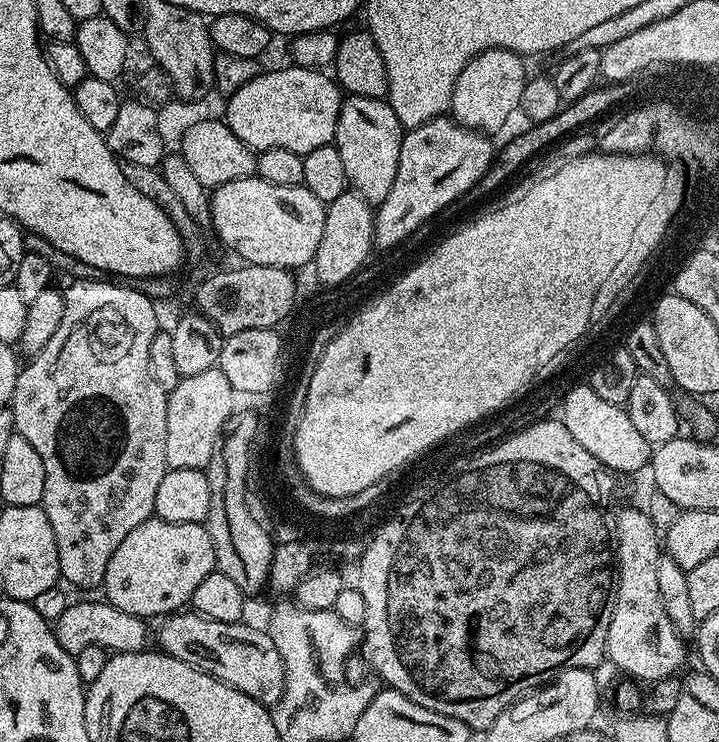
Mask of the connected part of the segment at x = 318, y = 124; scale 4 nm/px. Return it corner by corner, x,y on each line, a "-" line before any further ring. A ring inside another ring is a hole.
287,66
277,72
261,71
252,80
246,82
233,96
226,100
222,119
228,129
240,139
245,146
257,153
281,148
294,154
304,156
318,146
333,143
336,134
336,123
342,103
342,92
331,75
315,68
298,68

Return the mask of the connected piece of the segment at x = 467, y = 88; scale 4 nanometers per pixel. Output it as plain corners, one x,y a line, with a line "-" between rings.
488,48
478,54
458,74
452,91
451,119
464,128
491,133
491,128
500,128
520,107
526,73
521,53
508,48

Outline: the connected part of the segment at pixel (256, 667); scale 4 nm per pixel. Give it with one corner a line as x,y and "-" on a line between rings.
181,610
167,618
161,619
159,651
168,656
178,658
178,662
186,662
206,674
210,674
215,680
221,680
229,684
234,690
254,698
254,702
265,706
275,706
284,693
284,663
282,654
278,654
278,646
274,646
271,636
267,631
259,632
248,626
230,622
214,622
200,615
195,610

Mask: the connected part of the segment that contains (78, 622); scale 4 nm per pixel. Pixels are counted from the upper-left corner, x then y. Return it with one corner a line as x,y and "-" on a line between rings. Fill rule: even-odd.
103,599
80,600
70,602
62,610
62,618
54,621
54,631
58,646
66,650
73,658
87,648
103,648
109,654
117,652
143,652
149,647
147,619
131,616
118,610

